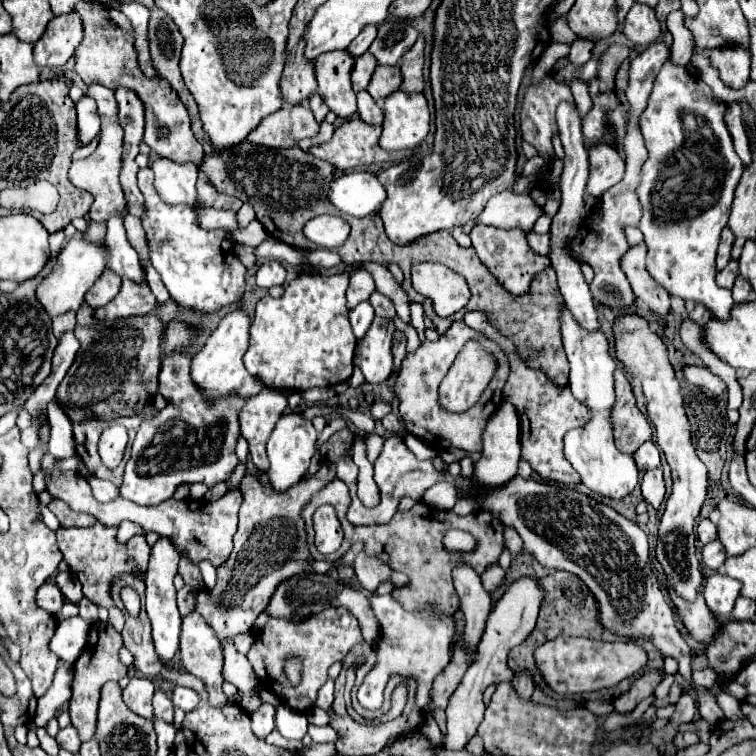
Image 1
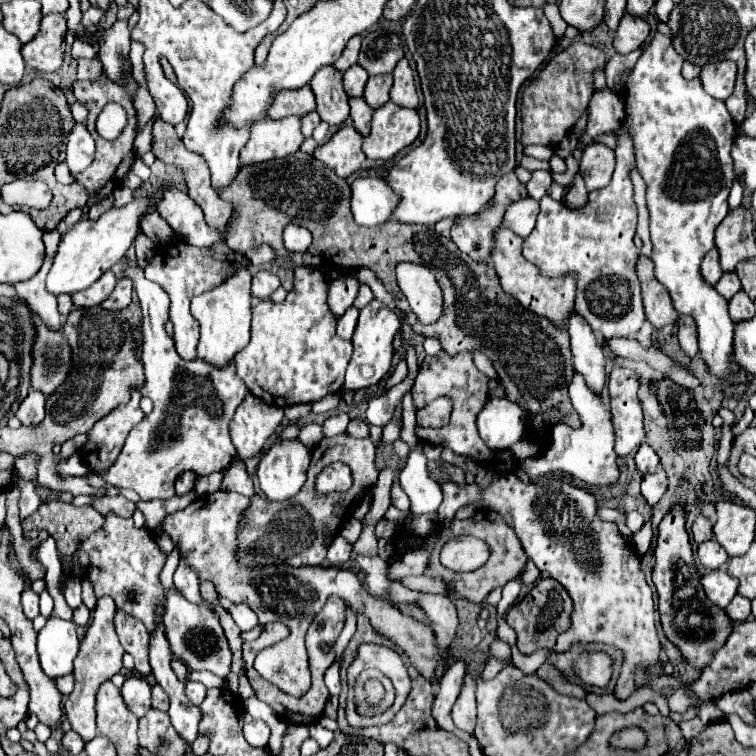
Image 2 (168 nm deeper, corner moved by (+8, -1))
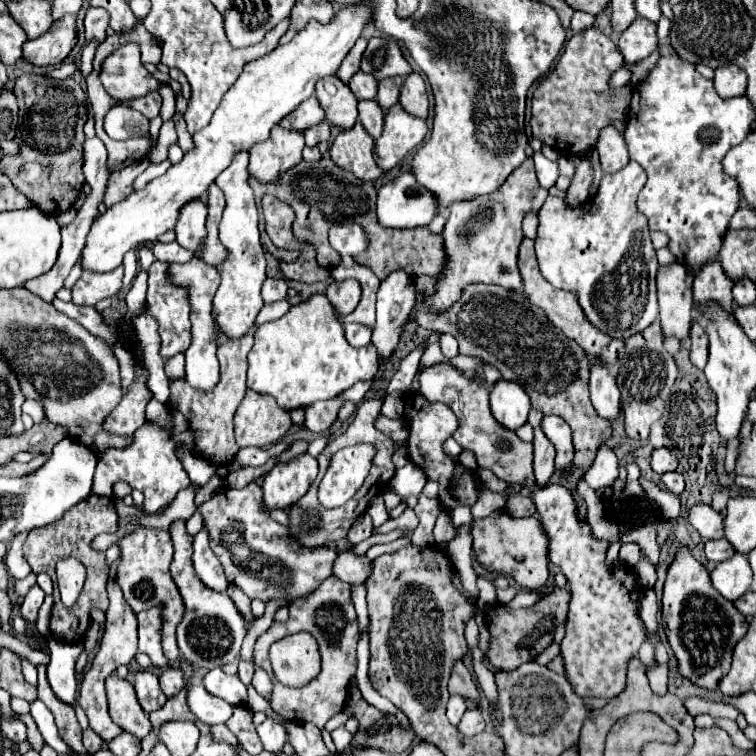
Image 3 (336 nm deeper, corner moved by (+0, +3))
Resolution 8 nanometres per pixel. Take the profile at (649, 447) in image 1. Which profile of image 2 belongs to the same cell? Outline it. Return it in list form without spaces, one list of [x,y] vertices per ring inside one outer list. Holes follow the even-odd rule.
[[[646,443],[640,445],[640,449],[636,453],[636,467],[638,467],[638,471],[642,475],[654,473],[658,469],[658,465],[660,465],[660,457],[654,453],[654,449],[648,447]]]

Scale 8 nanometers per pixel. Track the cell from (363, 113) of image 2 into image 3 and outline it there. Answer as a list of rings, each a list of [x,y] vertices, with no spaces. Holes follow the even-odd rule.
[[[360,101],[358,111],[360,111],[360,123],[364,125],[364,129],[370,133],[370,137],[378,139],[384,123],[382,107],[376,101]]]

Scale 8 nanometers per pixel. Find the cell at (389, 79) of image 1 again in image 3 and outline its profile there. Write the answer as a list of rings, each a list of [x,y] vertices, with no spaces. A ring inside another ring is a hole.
[[[388,77],[388,79],[382,79],[382,81],[378,83],[376,101],[378,101],[378,105],[380,105],[384,111],[388,111],[388,107],[392,107],[392,105],[398,101],[400,85],[402,85],[402,79],[400,79],[400,77]]]

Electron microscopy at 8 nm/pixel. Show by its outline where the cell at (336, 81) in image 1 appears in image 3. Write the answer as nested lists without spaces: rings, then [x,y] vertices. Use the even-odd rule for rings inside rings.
[[[336,75],[324,77],[324,79],[320,79],[320,83],[316,83],[316,97],[318,97],[322,109],[326,111],[326,119],[332,125],[350,129],[356,123],[358,101],[356,101],[354,93],[350,91],[350,87],[346,83],[342,83]]]

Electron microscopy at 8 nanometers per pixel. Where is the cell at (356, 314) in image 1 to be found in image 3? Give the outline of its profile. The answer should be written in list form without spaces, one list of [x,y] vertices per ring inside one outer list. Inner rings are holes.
[[[346,323],[344,331],[346,331],[346,339],[352,347],[364,347],[370,343],[372,329],[362,325],[362,323]]]

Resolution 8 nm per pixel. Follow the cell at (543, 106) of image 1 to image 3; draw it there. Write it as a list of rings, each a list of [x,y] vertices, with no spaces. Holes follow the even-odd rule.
[[[596,27],[574,33],[556,65],[536,87],[532,95],[532,137],[544,145],[558,147],[562,155],[578,155],[592,149],[598,133],[614,119],[626,119],[630,89],[608,89],[610,75],[622,67],[622,53]]]

